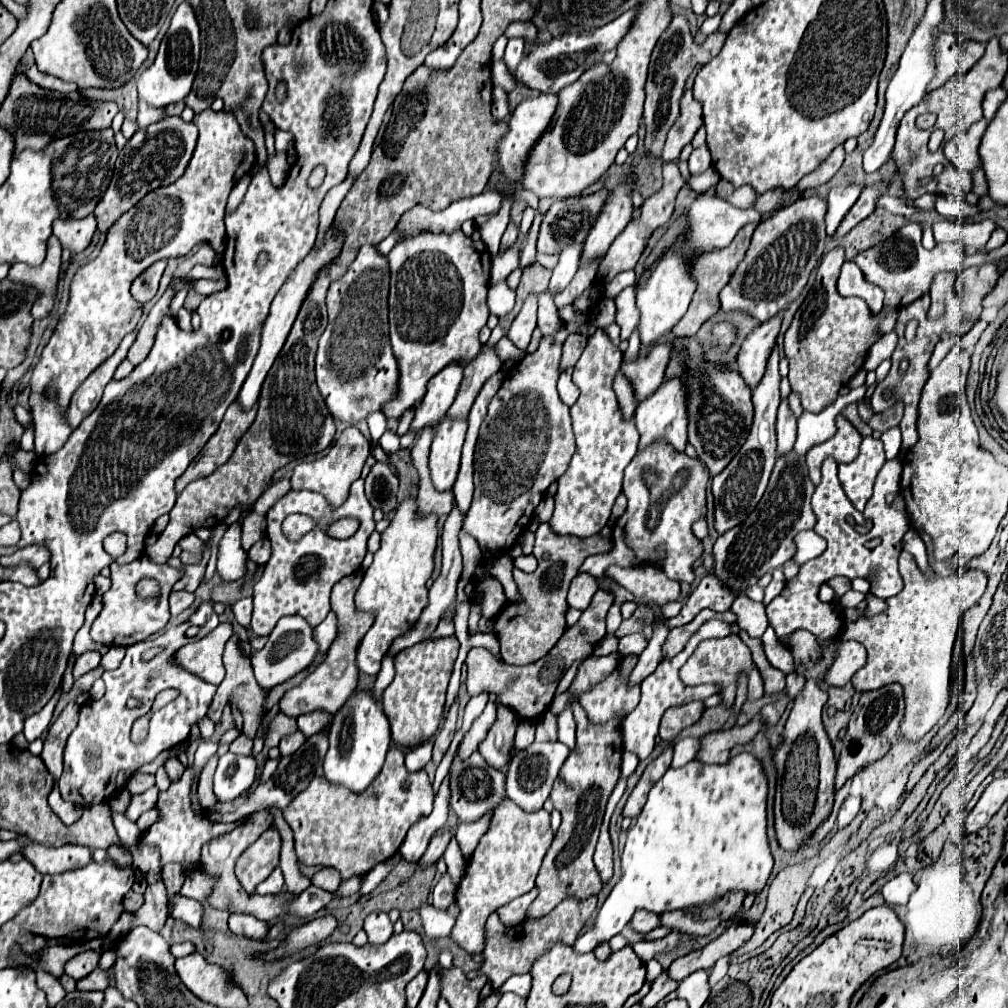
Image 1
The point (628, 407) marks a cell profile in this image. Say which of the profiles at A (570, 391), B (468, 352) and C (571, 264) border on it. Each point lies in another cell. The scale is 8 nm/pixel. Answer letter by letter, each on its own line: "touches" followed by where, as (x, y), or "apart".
A: apart
B: apart
C: apart

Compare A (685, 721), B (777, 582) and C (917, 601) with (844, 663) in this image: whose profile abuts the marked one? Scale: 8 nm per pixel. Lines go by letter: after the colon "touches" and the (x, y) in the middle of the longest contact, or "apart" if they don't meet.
A: apart
B: apart
C: touches (865, 650)

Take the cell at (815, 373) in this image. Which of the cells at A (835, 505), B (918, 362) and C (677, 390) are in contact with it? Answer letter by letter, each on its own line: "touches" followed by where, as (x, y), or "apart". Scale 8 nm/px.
A: apart
B: touches (896, 320)
C: apart

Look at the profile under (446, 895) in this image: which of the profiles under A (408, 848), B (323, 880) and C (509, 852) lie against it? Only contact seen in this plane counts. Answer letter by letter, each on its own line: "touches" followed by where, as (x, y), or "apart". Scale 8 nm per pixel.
A: apart
B: apart
C: touches (454, 892)

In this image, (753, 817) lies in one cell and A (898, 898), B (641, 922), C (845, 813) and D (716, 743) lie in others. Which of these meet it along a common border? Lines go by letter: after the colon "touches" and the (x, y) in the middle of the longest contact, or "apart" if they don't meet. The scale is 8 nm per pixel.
A: apart
B: touches (645, 910)
C: apart
D: touches (713, 763)

